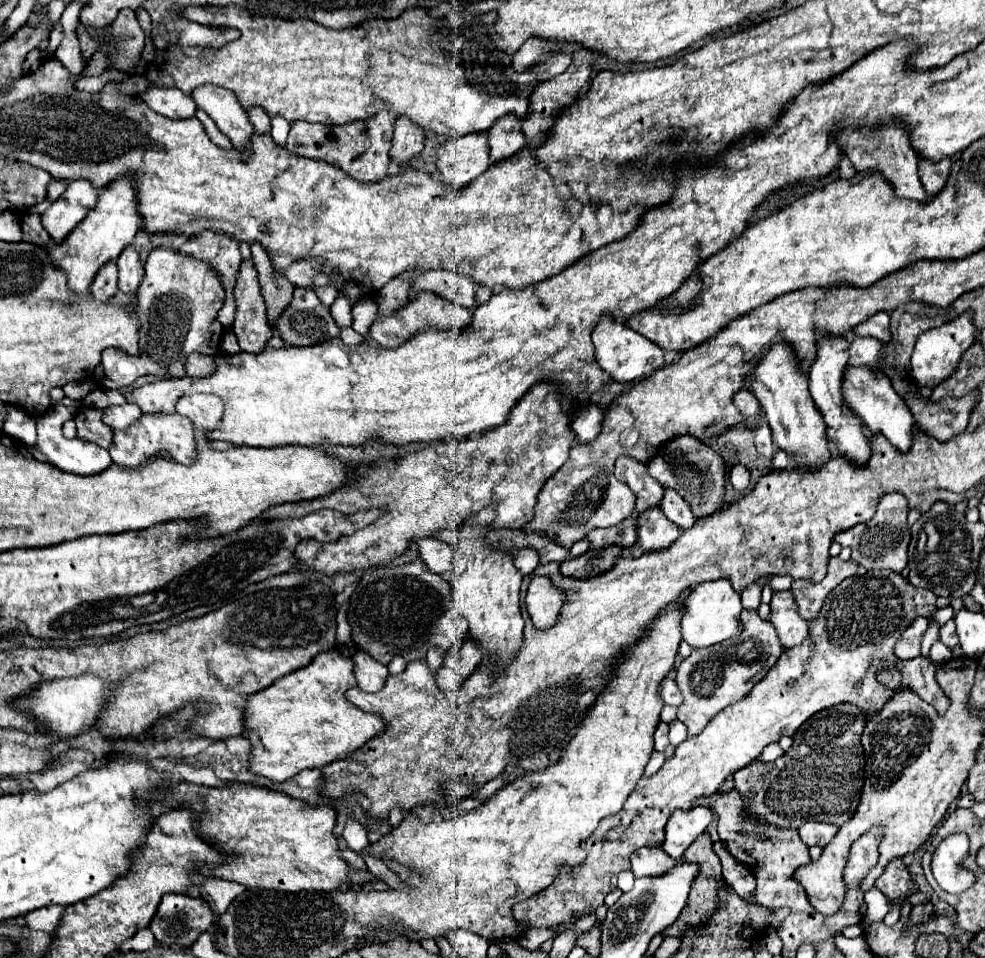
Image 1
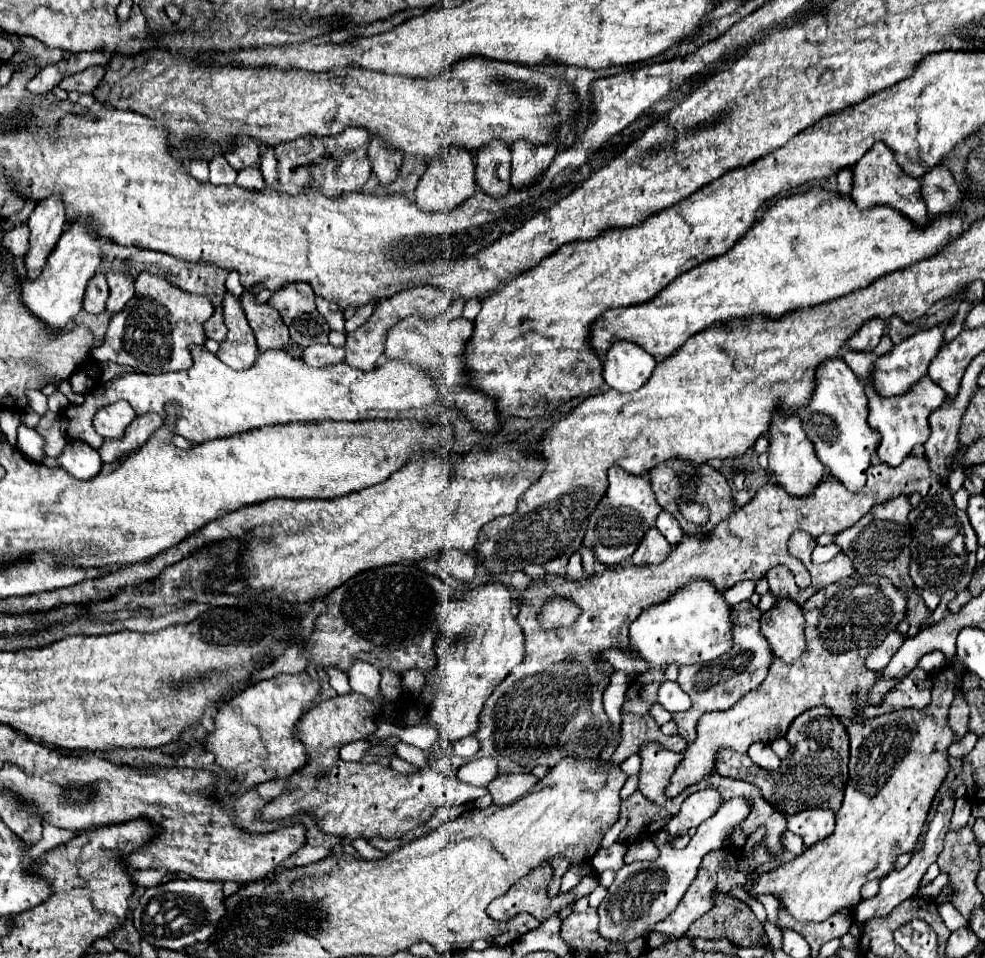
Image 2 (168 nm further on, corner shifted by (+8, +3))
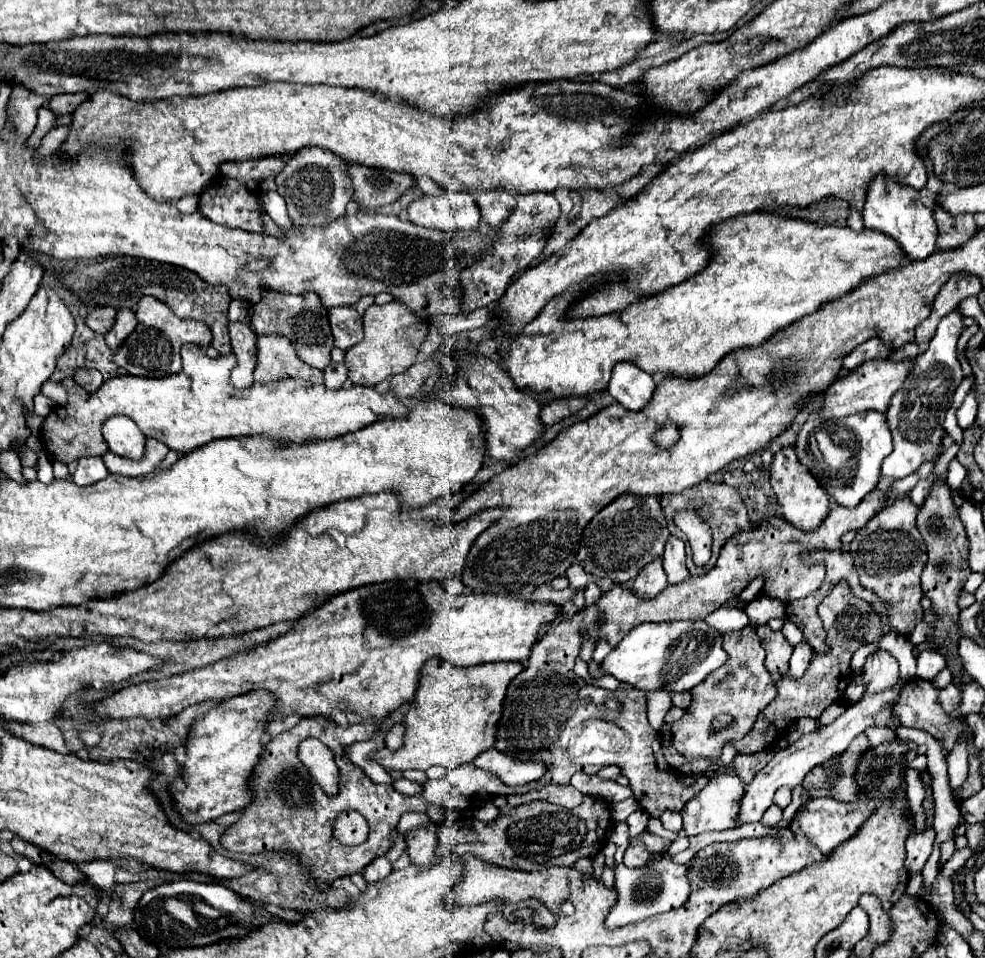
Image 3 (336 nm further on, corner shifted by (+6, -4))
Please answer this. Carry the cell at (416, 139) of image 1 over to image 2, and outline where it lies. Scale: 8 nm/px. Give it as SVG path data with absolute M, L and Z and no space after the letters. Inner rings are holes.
M372 138L368 144L368 158L372 162L372 172L376 174L382 186L392 184L402 166L402 154L388 150L378 138Z

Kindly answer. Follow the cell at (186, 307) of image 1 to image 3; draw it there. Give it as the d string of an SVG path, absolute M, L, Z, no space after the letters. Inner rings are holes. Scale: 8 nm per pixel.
M142 297L136 305L136 329L126 337L126 341L114 351L112 361L126 369L130 375L140 377L168 377L182 369L180 361L180 347L184 343L200 343L210 345L212 333L208 325L202 325L202 321L182 321L174 317L174 311L156 297Z

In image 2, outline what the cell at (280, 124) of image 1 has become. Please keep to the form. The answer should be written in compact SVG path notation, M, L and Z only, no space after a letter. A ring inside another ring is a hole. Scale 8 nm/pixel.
M272 148L264 150L264 154L262 154L262 174L264 174L264 180L268 182L268 186L278 184L278 178L276 178L276 158L274 158L274 150Z

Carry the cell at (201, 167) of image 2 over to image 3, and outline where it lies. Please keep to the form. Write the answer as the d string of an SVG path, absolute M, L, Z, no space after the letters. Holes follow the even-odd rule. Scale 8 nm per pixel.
M186 195L182 199L176 201L176 207L182 211L182 213L194 213L198 209L198 195Z

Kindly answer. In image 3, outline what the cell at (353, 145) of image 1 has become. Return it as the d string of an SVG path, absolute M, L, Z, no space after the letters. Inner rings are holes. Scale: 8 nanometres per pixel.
M308 147L284 161L284 169L276 177L278 193L286 199L288 215L294 225L326 225L346 213L346 205L354 197L354 185L348 169L350 161L320 147Z

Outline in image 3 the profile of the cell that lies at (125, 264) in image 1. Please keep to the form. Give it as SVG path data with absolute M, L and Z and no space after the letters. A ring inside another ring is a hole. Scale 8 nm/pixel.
M120 309L116 313L116 321L112 329L104 335L108 347L116 349L130 335L130 331L134 331L134 327L136 327L136 313L132 309Z

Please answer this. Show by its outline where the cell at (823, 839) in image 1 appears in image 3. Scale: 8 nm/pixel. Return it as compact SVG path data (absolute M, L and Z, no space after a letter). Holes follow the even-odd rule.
M810 799L808 803L804 803L798 809L796 819L798 819L800 829L806 835L806 839L812 845L816 845L822 853L828 855L836 849L836 845L840 845L842 841L852 837L872 811L874 811L874 799L860 799L856 803L840 803L834 799Z

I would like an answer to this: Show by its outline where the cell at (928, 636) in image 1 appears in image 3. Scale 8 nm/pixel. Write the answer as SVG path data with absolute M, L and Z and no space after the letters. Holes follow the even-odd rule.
M908 495L894 499L866 527L856 531L856 537L850 543L850 555L854 557L860 583L884 599L890 625L902 635L910 635L924 615L920 607L920 599L924 597L920 589L920 573L928 555L924 539L916 529L916 515L918 507Z

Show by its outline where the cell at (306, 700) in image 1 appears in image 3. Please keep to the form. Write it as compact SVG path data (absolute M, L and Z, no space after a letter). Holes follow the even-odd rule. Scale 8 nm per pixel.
M258 689L222 705L210 709L202 719L194 721L194 733L186 741L186 761L182 765L182 777L186 791L174 791L176 809L186 823L206 823L230 811L240 811L250 805L252 789L250 781L264 753L262 737L268 729L268 719L274 713L276 697L270 691Z

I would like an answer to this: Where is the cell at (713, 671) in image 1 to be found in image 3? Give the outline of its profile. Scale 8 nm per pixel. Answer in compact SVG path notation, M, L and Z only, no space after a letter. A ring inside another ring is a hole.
M746 625L740 631L724 633L724 649L730 655L726 665L710 673L710 677L706 677L702 685L690 689L692 695L690 707L686 709L682 719L672 723L674 731L672 745L678 749L678 753L686 755L686 759L690 761L694 757L718 759L722 753L722 745L728 739L740 739L742 735L746 735L746 731L752 729L758 711L762 711L776 697L776 687L768 669L764 667L764 649L762 643L758 641L758 635L754 633L754 627ZM720 713L730 713L734 717L734 723L716 731L712 727L712 721Z

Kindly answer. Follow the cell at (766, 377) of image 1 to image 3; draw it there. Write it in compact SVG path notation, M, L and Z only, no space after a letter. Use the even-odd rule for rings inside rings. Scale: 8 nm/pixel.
M794 445L782 447L778 453L774 453L774 459L770 465L770 483L774 487L778 503L782 505L784 517L804 531L816 529L822 523L822 519L826 517L826 513L830 511L828 493L818 485L818 481L810 475L810 471L806 471L804 465L798 461L794 453Z

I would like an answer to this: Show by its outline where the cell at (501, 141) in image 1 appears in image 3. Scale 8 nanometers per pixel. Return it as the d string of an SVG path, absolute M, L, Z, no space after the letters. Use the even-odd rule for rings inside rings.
M493 189L482 191L477 199L481 217L492 228L500 227L517 204L514 191Z

